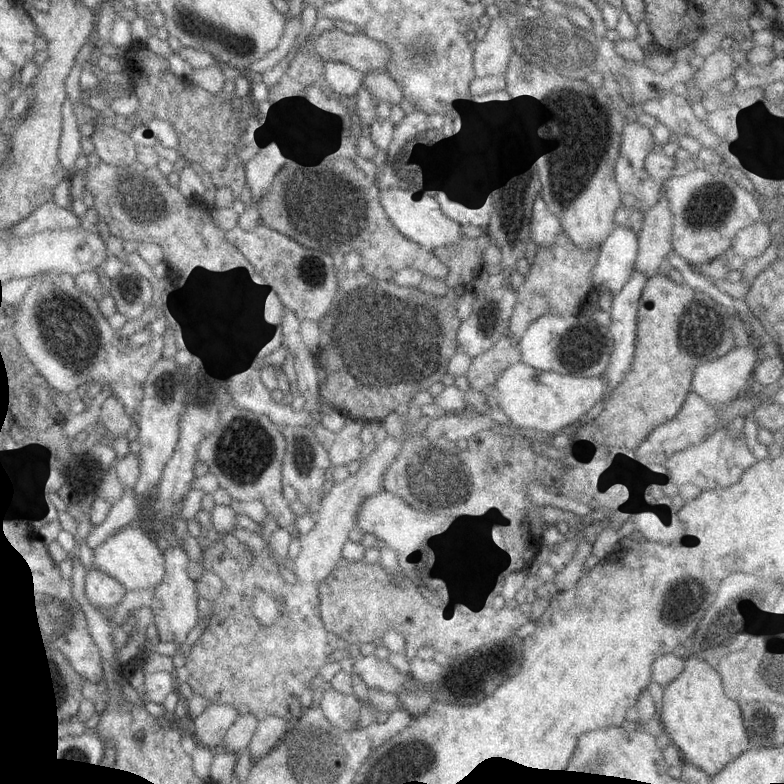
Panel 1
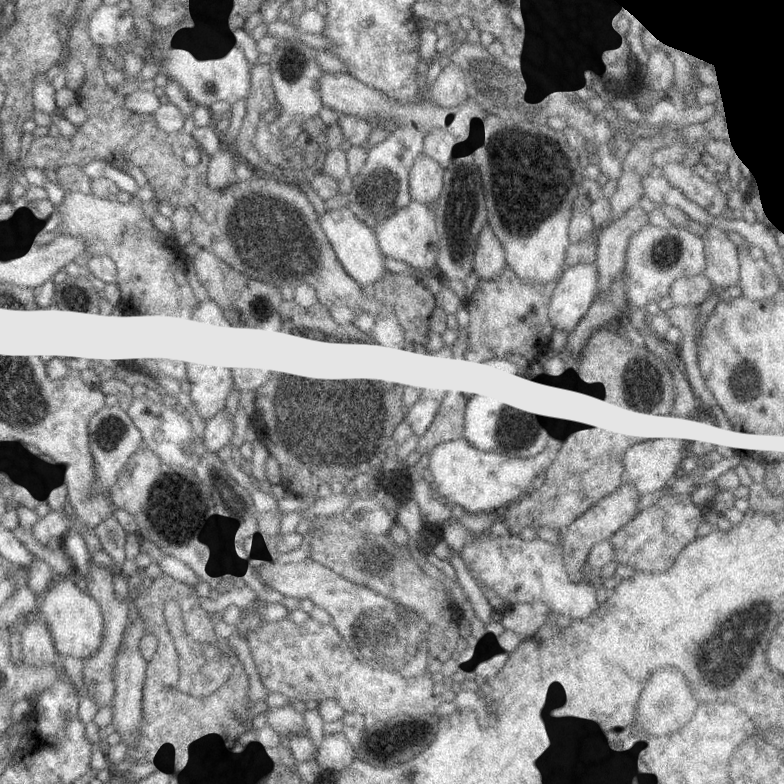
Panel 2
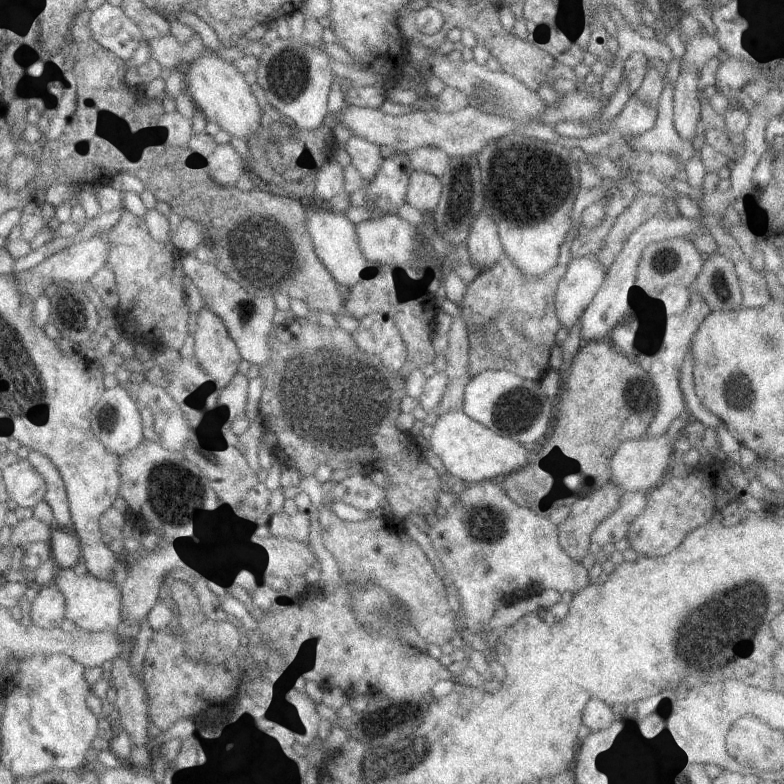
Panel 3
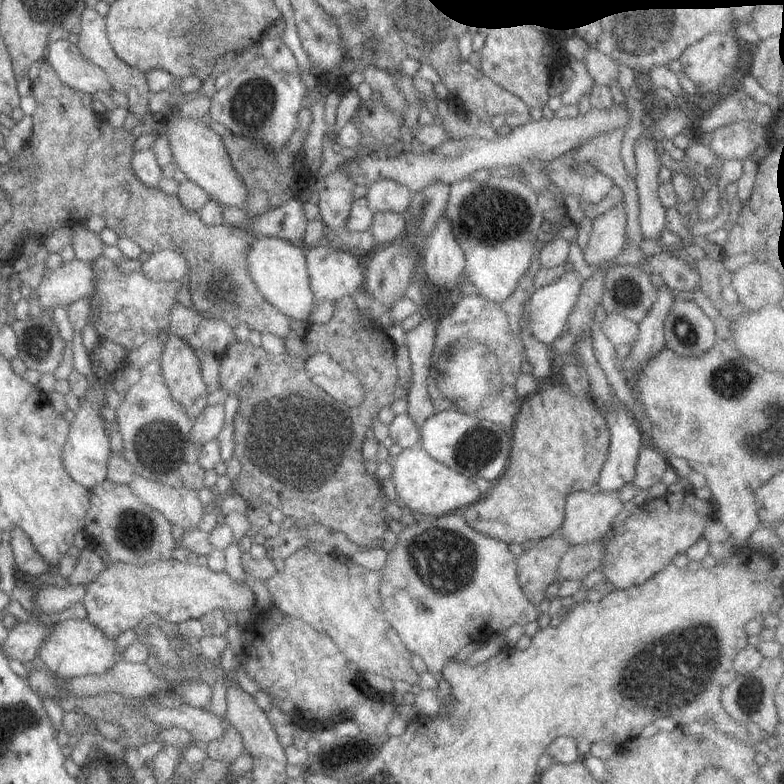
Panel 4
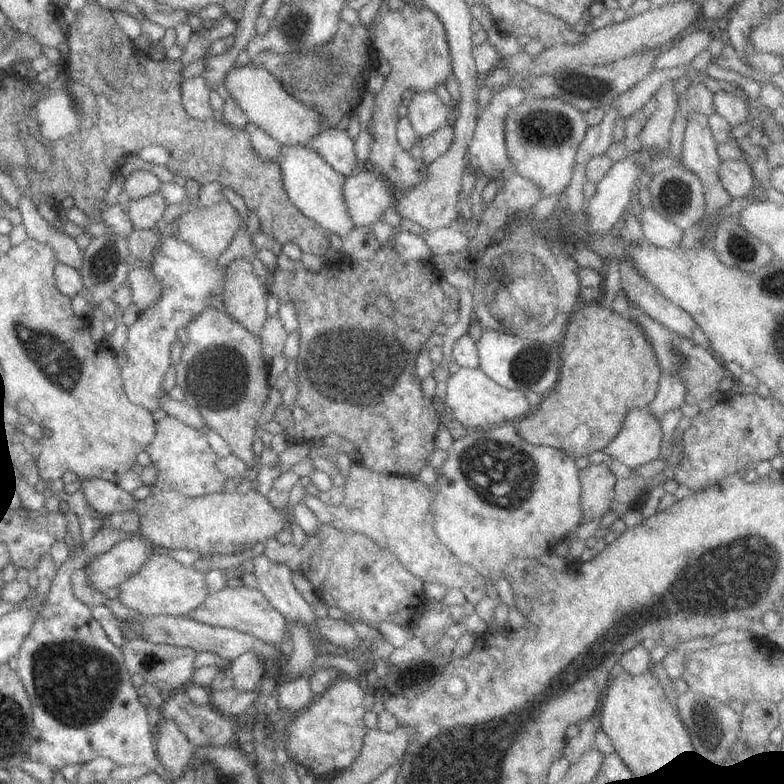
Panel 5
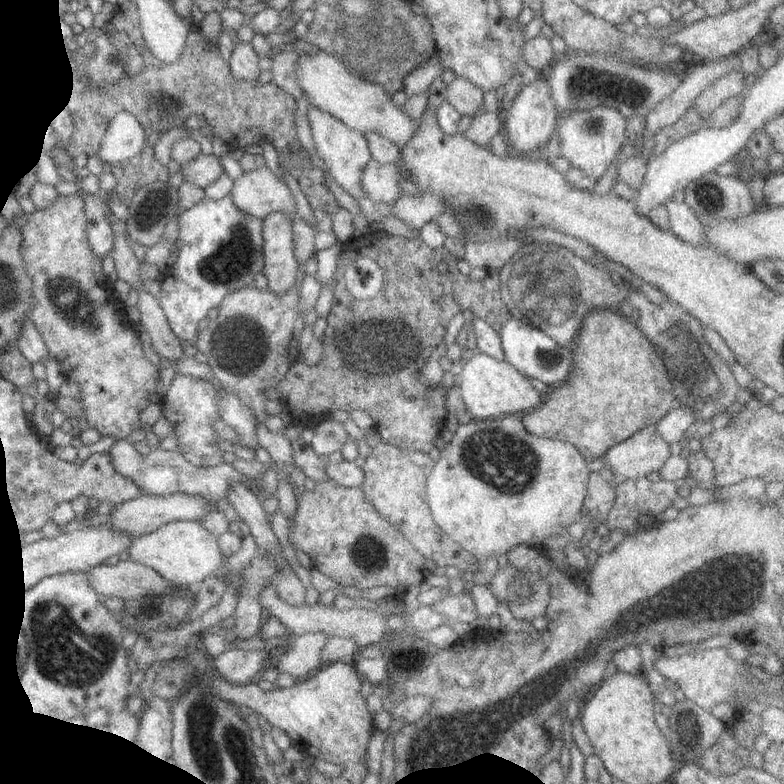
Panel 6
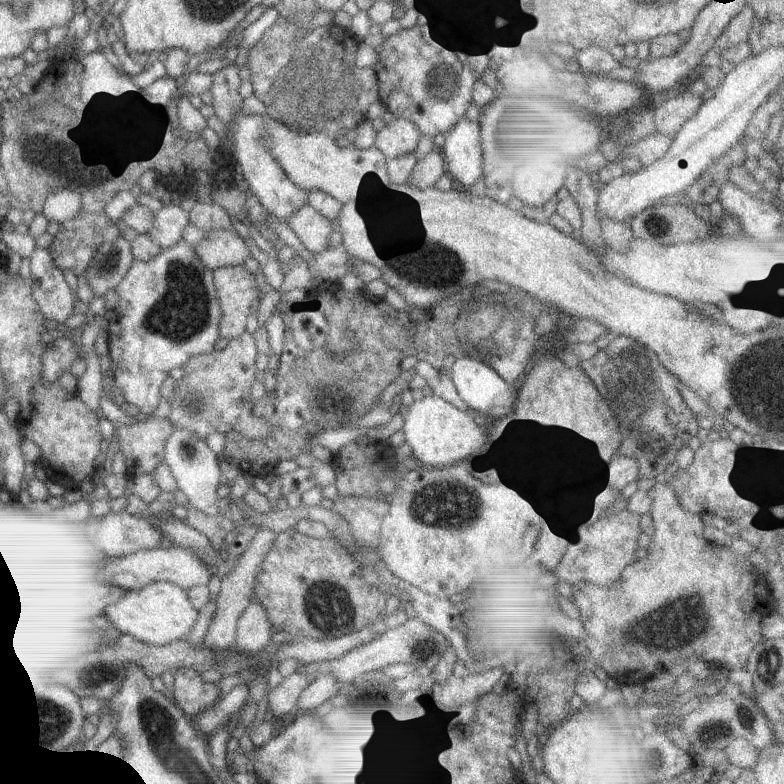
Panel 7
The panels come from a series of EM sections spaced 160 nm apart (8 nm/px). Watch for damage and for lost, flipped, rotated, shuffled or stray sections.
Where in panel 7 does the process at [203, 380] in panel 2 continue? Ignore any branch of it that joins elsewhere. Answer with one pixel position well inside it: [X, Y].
[236, 288]

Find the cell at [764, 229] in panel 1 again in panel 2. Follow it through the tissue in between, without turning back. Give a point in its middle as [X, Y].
[692, 291]

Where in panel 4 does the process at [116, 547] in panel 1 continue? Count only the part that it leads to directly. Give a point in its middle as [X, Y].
[75, 648]

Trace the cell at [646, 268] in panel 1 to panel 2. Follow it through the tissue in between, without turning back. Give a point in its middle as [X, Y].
[612, 241]

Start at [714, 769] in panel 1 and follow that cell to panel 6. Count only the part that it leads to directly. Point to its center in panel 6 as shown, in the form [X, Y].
[618, 717]

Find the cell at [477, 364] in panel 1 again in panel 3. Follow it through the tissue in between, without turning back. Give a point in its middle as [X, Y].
[456, 357]

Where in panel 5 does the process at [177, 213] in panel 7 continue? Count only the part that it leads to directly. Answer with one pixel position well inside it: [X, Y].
[143, 214]

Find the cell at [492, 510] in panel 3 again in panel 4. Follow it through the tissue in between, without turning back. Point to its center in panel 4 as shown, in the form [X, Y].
[443, 587]

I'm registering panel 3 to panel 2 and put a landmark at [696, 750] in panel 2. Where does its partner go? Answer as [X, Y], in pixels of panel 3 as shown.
[700, 724]

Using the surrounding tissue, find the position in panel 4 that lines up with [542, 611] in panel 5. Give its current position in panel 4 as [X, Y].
[472, 694]

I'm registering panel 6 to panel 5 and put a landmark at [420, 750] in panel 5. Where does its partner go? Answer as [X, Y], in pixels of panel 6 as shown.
[408, 736]

